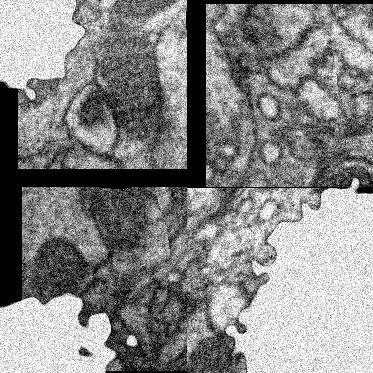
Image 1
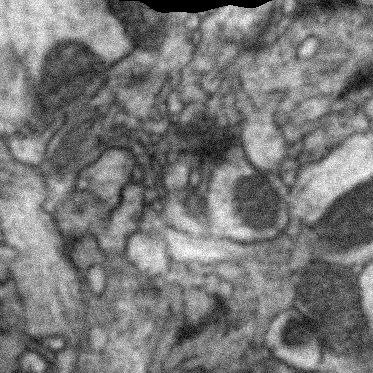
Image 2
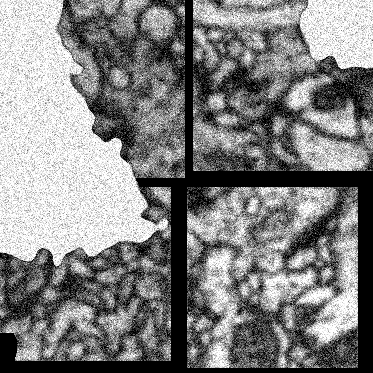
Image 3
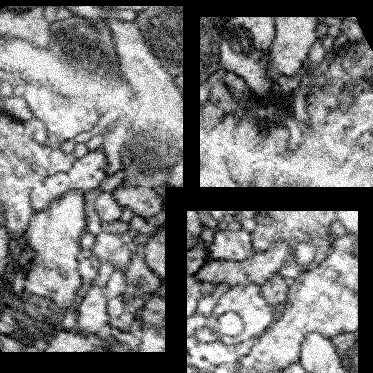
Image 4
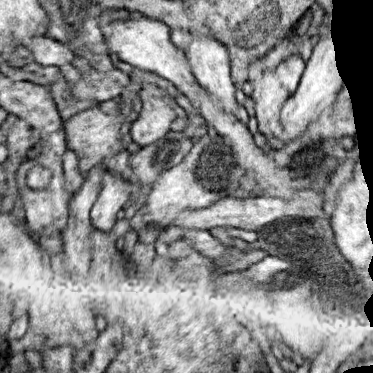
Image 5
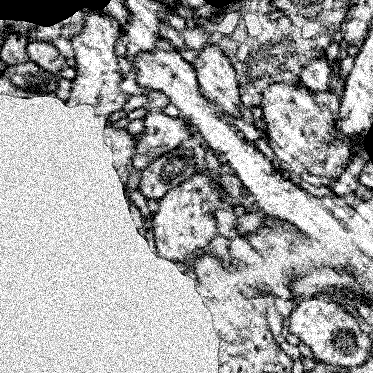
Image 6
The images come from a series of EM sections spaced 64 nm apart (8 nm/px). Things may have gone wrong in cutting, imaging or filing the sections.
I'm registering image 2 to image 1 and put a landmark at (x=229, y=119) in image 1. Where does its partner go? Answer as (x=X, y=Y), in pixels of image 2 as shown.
(x=60, y=307)

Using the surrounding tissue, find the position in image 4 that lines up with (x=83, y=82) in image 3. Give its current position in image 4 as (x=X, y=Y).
(x=323, y=283)

